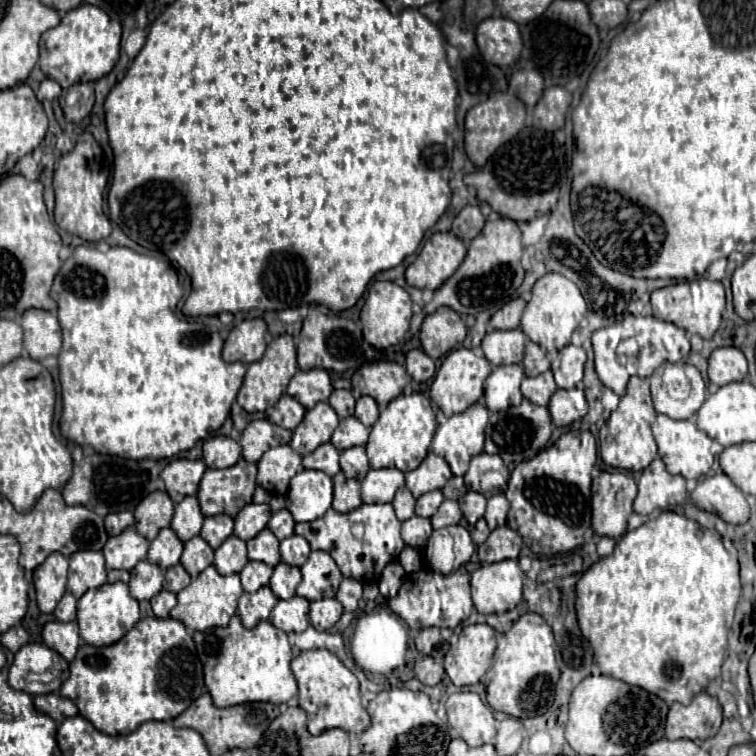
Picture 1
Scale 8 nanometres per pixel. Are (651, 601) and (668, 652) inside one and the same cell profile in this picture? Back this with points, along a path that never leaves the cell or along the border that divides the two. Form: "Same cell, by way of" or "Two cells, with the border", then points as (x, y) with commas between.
Same cell, by way of (652, 645)

